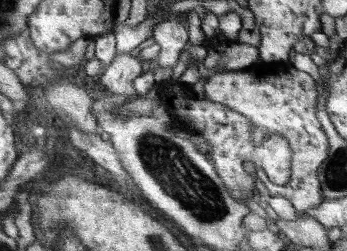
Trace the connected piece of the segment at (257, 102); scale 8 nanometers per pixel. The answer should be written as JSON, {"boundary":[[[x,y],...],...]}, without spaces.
{"boundary":[[[258,60],[241,71],[216,73],[204,84],[204,96],[247,116],[254,124],[254,146],[262,146],[266,137],[282,135],[292,147],[292,173],[286,185],[277,185],[263,171],[256,172],[271,197],[283,196],[292,201],[298,212],[316,209],[327,200],[318,177],[318,169],[330,155],[330,138],[318,118],[319,84],[310,74],[297,70],[290,61],[266,63]]]}

